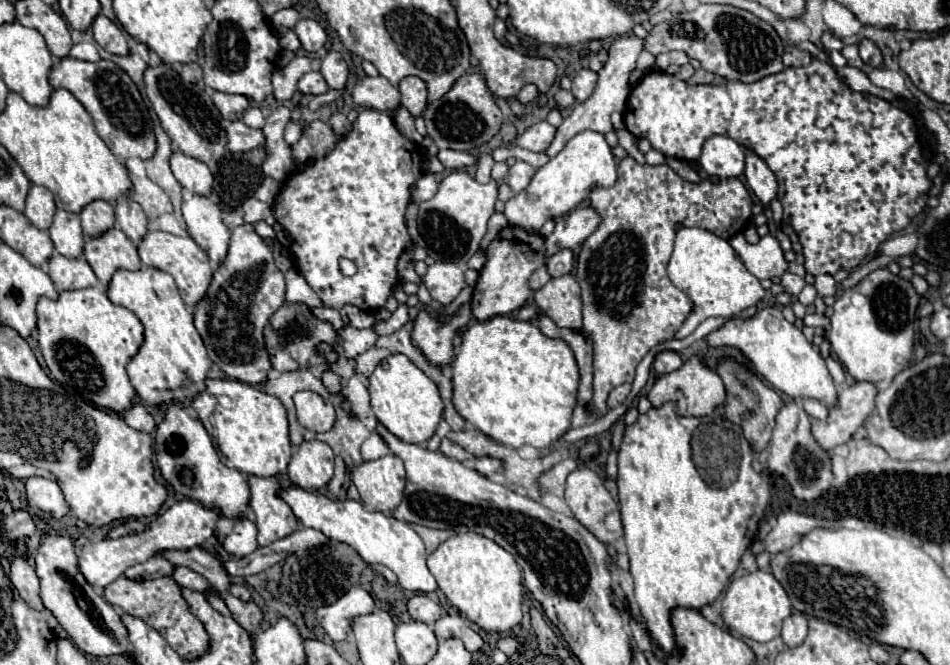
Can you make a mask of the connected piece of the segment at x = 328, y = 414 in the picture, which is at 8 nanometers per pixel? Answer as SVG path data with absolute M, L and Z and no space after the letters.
M308 390L298 392L294 396L294 404L296 404L298 422L312 432L328 432L336 422L334 406L324 402L322 396L316 392Z

